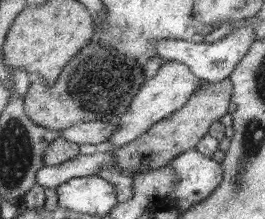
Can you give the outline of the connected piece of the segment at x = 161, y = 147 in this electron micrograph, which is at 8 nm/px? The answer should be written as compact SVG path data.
M225 78L214 84L200 84L187 103L173 115L156 122L133 143L116 148L115 168L133 178L133 173L143 170L158 169L168 166L177 155L187 150L195 149L199 140L208 135L211 124L229 113L233 84L230 78Z

